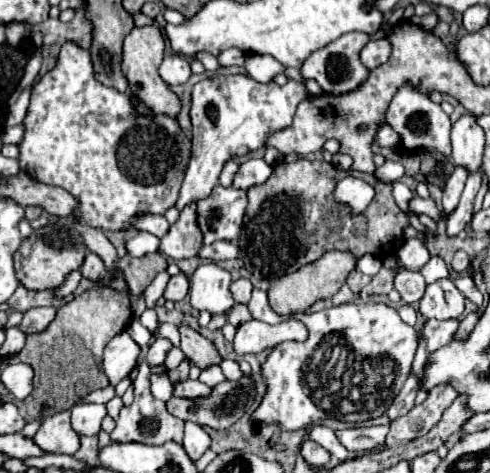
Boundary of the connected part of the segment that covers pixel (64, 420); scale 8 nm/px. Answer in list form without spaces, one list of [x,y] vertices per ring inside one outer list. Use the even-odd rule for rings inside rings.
[[[58,411],[48,417],[34,435],[34,443],[48,453],[74,455],[80,449],[80,435],[72,431],[70,411]]]

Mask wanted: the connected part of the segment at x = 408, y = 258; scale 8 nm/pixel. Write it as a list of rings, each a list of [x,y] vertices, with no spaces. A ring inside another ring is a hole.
[[[406,239],[398,249],[398,257],[400,257],[400,263],[394,271],[420,271],[428,263],[430,253],[422,245],[422,241]]]

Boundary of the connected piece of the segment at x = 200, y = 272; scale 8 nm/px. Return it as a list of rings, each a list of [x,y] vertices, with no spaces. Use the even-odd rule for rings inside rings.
[[[208,263],[200,265],[190,277],[190,303],[198,311],[214,315],[230,315],[234,299],[230,295],[230,273],[222,267]]]

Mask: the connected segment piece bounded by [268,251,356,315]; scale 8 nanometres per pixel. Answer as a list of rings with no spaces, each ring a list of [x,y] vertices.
[[[326,251],[318,261],[308,263],[308,265],[300,267],[296,273],[284,275],[284,277],[270,283],[268,301],[270,301],[272,311],[276,311],[278,315],[300,313],[300,311],[306,311],[314,301],[328,299],[328,297],[336,295],[336,291],[342,287],[342,283],[346,281],[348,273],[354,267],[356,267],[356,257],[352,253],[348,253],[348,251]]]

